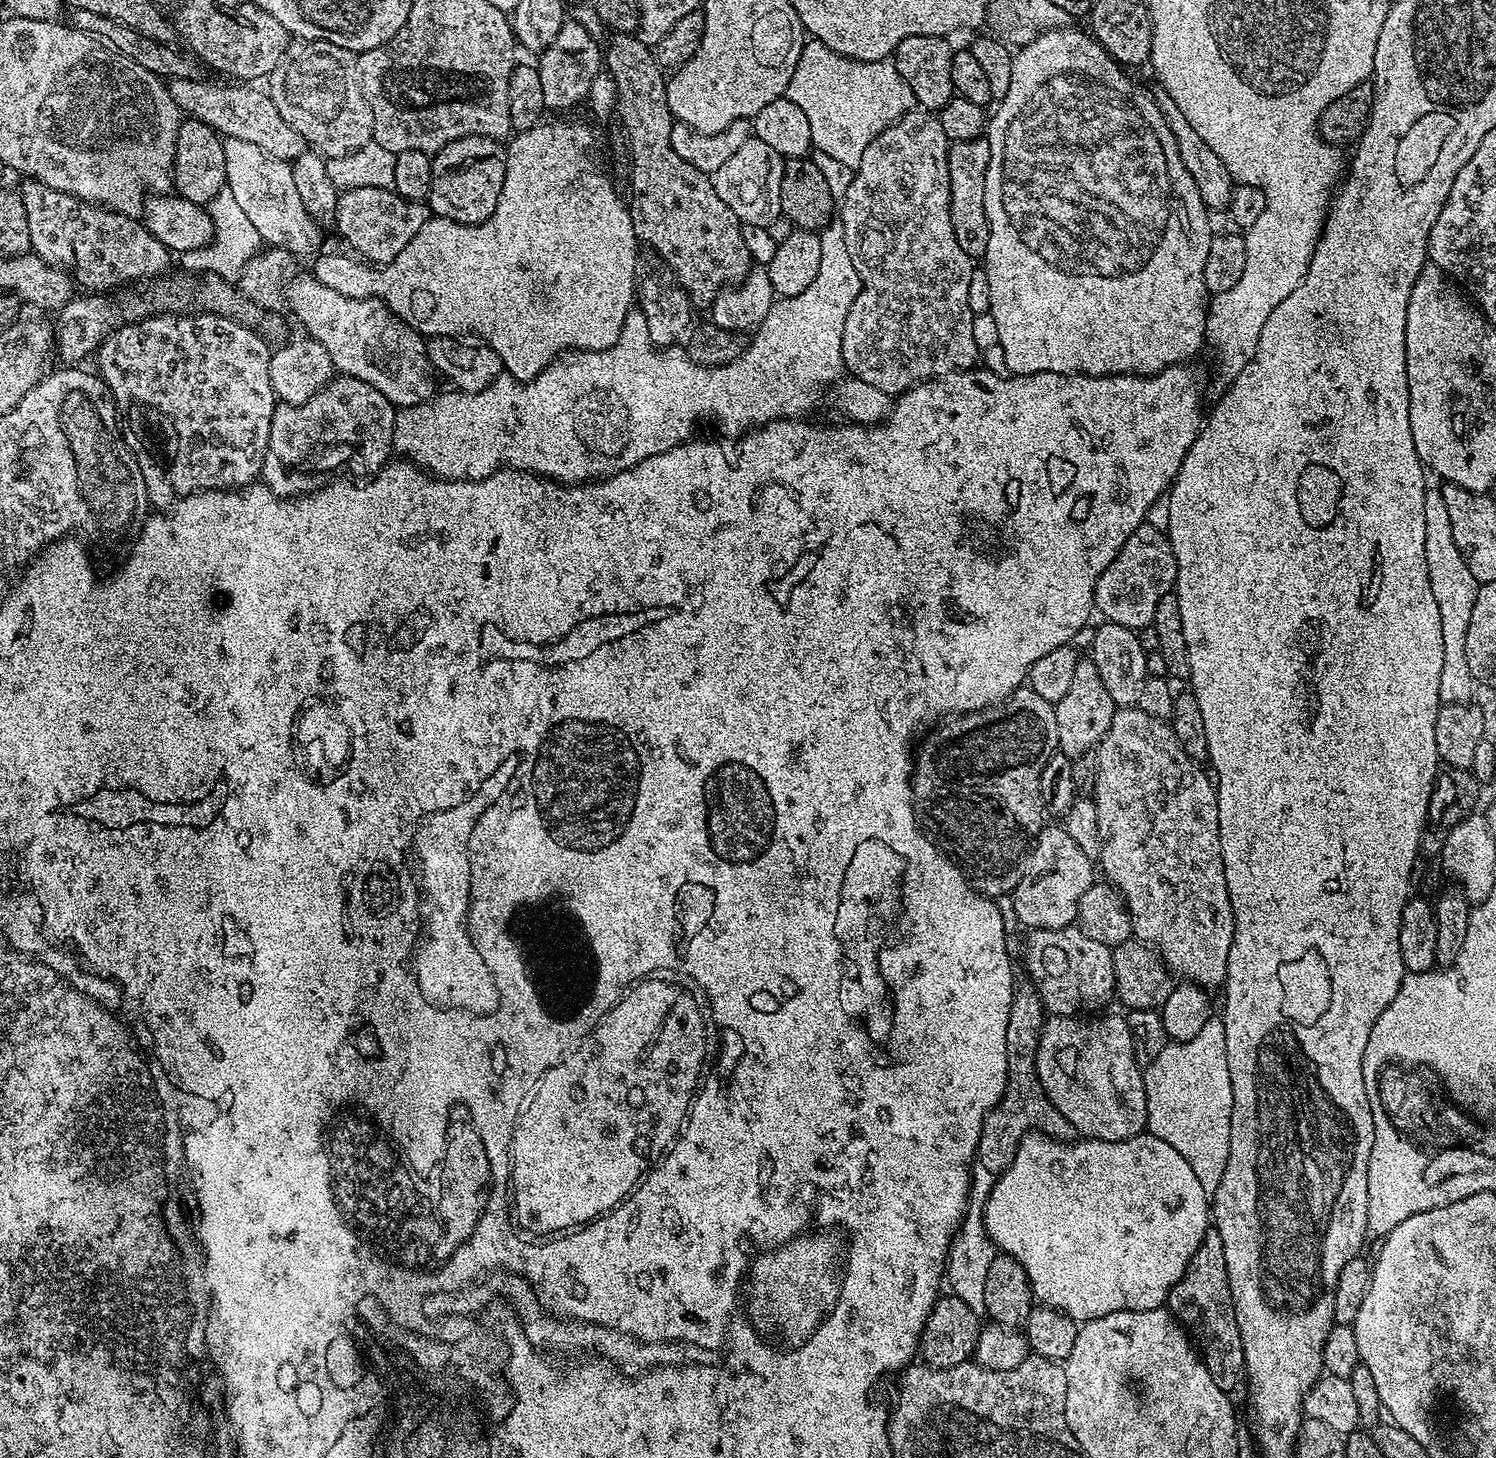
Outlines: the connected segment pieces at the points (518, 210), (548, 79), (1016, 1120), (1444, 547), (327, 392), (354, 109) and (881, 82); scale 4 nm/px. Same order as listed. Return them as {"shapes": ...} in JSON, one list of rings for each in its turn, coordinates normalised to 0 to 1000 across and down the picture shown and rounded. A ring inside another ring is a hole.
{"shapes":[[[[362,84],[358,85],[354,89],[345,91],[339,97],[338,104],[340,113],[338,114],[338,122],[337,130],[334,134],[334,138],[332,145],[324,154],[307,154],[301,150],[289,148],[284,152],[282,158],[277,160],[275,165],[266,174],[265,178],[254,182],[249,182],[246,180],[233,176],[217,176],[211,176],[211,184],[210,189],[215,196],[221,196],[221,199],[225,199],[226,202],[238,204],[239,206],[248,206],[249,204],[256,207],[261,214],[266,217],[269,222],[273,222],[277,228],[280,228],[284,232],[299,230],[310,232],[312,228],[316,228],[319,234],[323,235],[330,240],[335,246],[336,254],[343,261],[354,262],[364,255],[376,241],[382,239],[388,243],[397,241],[406,241],[415,235],[418,230],[417,222],[420,214],[423,213],[422,205],[426,203],[426,189],[425,192],[425,170],[426,165],[425,158],[422,154],[422,146],[420,141],[412,132],[406,118],[404,116],[404,107],[398,99],[398,93],[390,85],[366,85]]],[[[378,15],[372,27],[360,40],[362,53],[362,66],[364,75],[377,77],[392,69],[394,59],[402,48],[402,30],[400,30],[388,16]]],[[[689,674],[678,678],[675,690],[675,701],[672,706],[672,728],[674,729],[674,746],[671,752],[666,757],[658,768],[655,783],[652,787],[652,796],[659,802],[666,805],[672,804],[678,797],[678,791],[682,783],[692,775],[703,780],[704,782],[716,783],[721,778],[715,769],[708,763],[707,759],[702,756],[699,748],[697,748],[697,742],[694,739],[693,721],[695,714],[695,708],[699,702],[699,692],[695,683]]],[[[962,336],[953,337],[953,391],[956,394],[956,405],[959,405],[959,413],[961,413],[961,421],[964,421],[964,468],[961,468],[963,484],[978,483],[983,481],[984,464],[980,453],[980,433],[985,420],[986,409],[989,401],[983,394],[980,383],[972,372],[972,364],[969,361],[969,353]]],[[[225,257],[219,266],[204,277],[187,277],[180,292],[180,303],[175,324],[176,334],[181,336],[184,340],[195,342],[199,337],[198,329],[202,329],[203,326],[222,324],[224,321],[234,318],[237,313],[241,313],[241,318],[243,321],[247,320],[251,315],[254,315],[254,317],[259,316],[259,310],[263,309],[262,301],[265,282],[265,278],[261,277],[255,270],[253,270],[250,265],[245,265],[245,262],[239,262],[239,259],[229,257]]],[[[217,27],[193,31],[190,43],[180,53],[180,65],[186,78],[211,104],[219,108],[235,107],[249,98],[250,81],[243,67],[239,36]]],[[[541,27],[528,55],[525,67],[539,78],[545,104],[555,106],[563,114],[573,116],[578,110],[579,100],[610,76],[612,68],[596,40],[576,43],[567,41],[555,34],[549,27]]]]}

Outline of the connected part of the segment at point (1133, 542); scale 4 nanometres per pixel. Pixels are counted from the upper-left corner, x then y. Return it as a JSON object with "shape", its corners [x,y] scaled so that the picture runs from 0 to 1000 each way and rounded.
{"shape":[[[764,359],[753,369],[753,374],[739,388],[739,391],[733,400],[732,419],[738,422],[742,428],[753,429],[757,432],[768,430],[774,418],[774,413],[780,406],[786,403],[786,383],[780,364],[773,362],[771,359]]]}

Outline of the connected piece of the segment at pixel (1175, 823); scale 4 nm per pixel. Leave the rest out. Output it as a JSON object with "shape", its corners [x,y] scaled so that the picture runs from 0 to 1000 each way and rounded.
{"shape":[[[759,484],[747,485],[745,492],[742,495],[742,501],[735,507],[732,514],[734,523],[734,534],[731,548],[734,556],[734,569],[735,570],[735,586],[734,595],[738,597],[737,603],[743,606],[751,616],[754,622],[754,630],[757,632],[757,641],[765,647],[769,648],[777,657],[781,667],[792,673],[802,676],[805,679],[815,678],[819,671],[820,663],[822,657],[822,649],[825,646],[825,627],[822,621],[822,613],[820,610],[820,599],[817,594],[817,583],[816,582],[816,567],[814,567],[814,547],[811,533],[804,529],[803,525],[793,517],[793,514],[787,509],[783,496],[775,494],[771,490],[766,490],[766,487]]]}

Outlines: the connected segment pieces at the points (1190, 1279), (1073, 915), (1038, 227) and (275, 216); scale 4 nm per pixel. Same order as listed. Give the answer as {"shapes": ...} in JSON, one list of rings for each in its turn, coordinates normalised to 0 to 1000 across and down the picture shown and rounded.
{"shapes":[[[[809,844],[803,849],[803,855],[795,863],[795,868],[793,868],[793,874],[783,883],[781,888],[780,899],[786,903],[789,911],[794,914],[797,922],[802,928],[809,945],[811,945],[811,951],[814,953],[826,955],[826,949],[830,949],[832,944],[832,927],[830,926],[830,915],[828,912],[828,907],[824,895],[824,888],[820,874],[820,857],[817,857],[817,849],[812,844]]],[[[699,567],[695,570],[687,591],[683,605],[675,612],[678,619],[679,630],[685,637],[713,636],[719,634],[721,631],[723,613],[729,610],[731,606],[731,588],[723,586],[721,578],[715,575],[711,567]]],[[[719,18],[713,19],[705,19],[699,21],[692,25],[688,30],[684,31],[678,36],[676,45],[678,45],[678,56],[675,56],[675,64],[672,64],[671,69],[668,69],[666,78],[662,78],[662,84],[659,88],[659,95],[663,105],[662,106],[662,114],[659,121],[659,148],[662,155],[662,166],[659,169],[659,174],[656,176],[658,181],[660,195],[662,196],[662,217],[666,222],[666,230],[668,233],[668,241],[671,243],[671,250],[676,258],[688,258],[695,255],[704,255],[711,258],[772,258],[777,254],[779,254],[785,250],[791,250],[796,248],[796,244],[799,244],[806,236],[805,227],[806,226],[806,218],[807,217],[807,206],[809,201],[805,193],[806,185],[806,174],[809,172],[809,166],[811,161],[811,156],[807,152],[808,143],[805,143],[803,136],[801,133],[801,128],[798,128],[798,122],[790,114],[790,108],[787,108],[787,100],[785,97],[785,92],[782,92],[782,86],[777,78],[777,75],[773,72],[773,67],[769,62],[767,63],[762,58],[759,58],[755,50],[749,43],[741,37],[738,32],[733,29],[733,25],[727,21],[721,22]]],[[[162,95],[150,95],[150,105],[152,123],[151,132],[167,150],[176,167],[191,171],[197,177],[211,176],[215,172],[215,156],[210,150],[207,150],[207,147],[205,147],[202,141],[202,135],[197,128],[195,112],[183,108],[180,104],[175,103],[175,100],[170,100],[170,97],[162,97]]]]}

